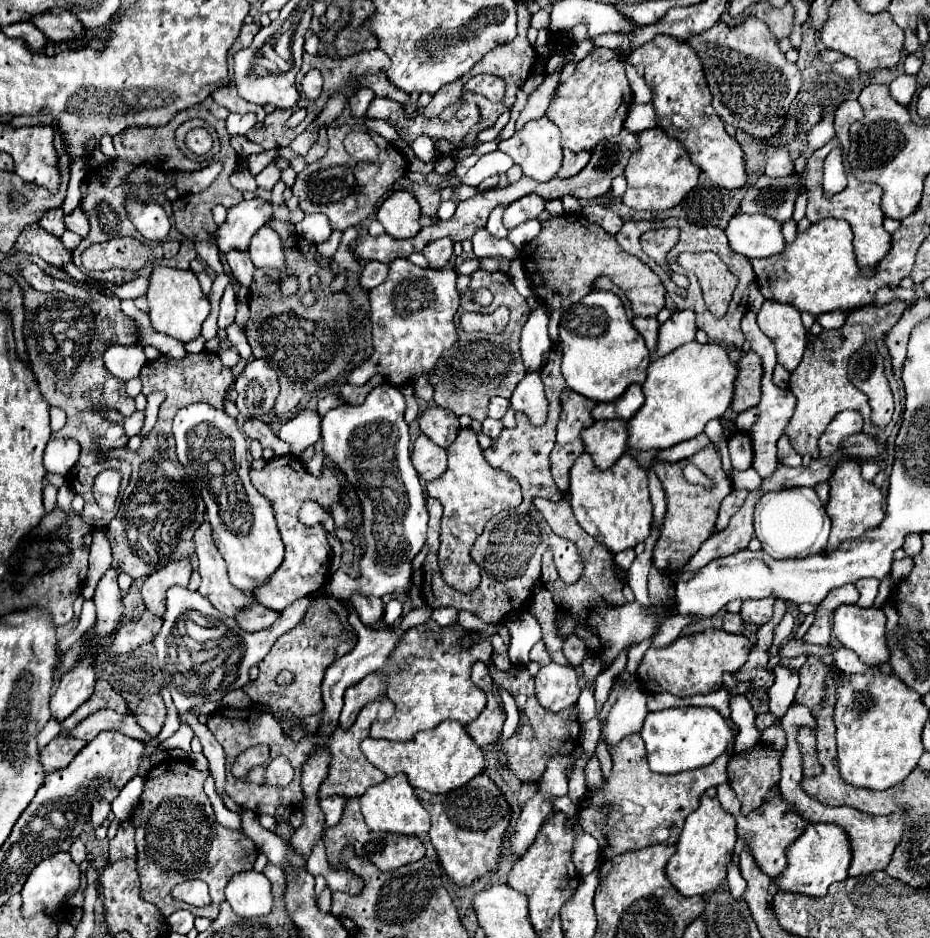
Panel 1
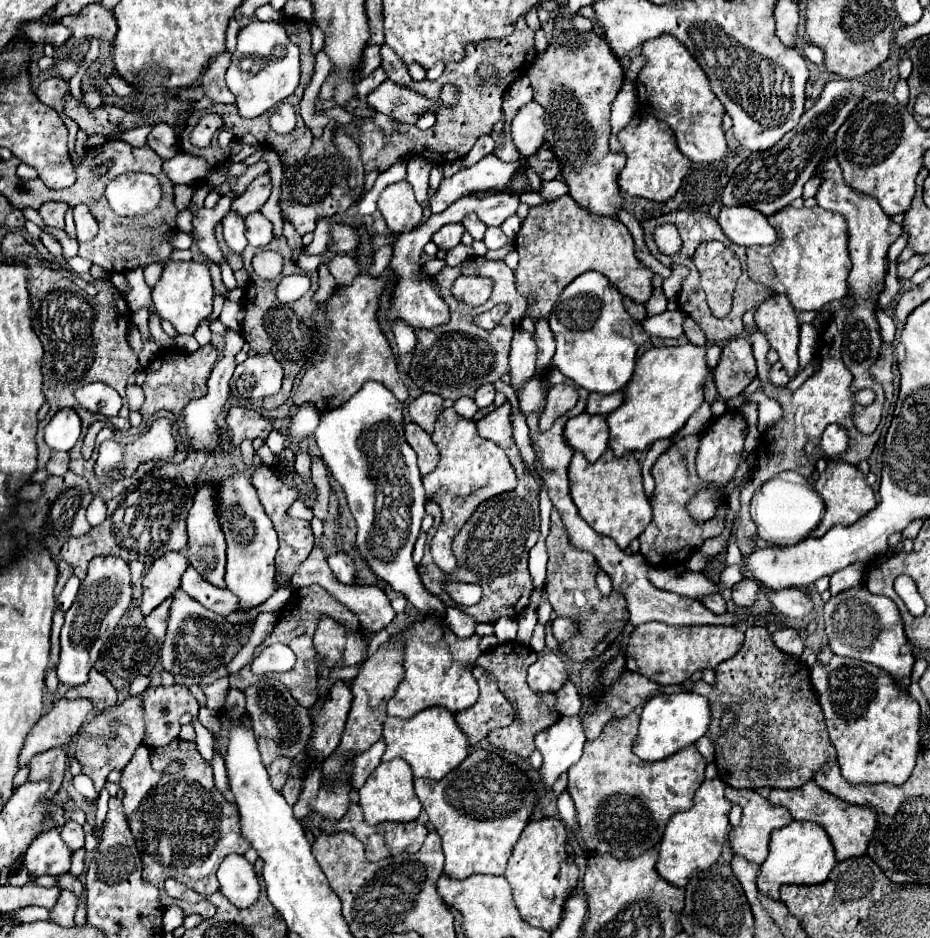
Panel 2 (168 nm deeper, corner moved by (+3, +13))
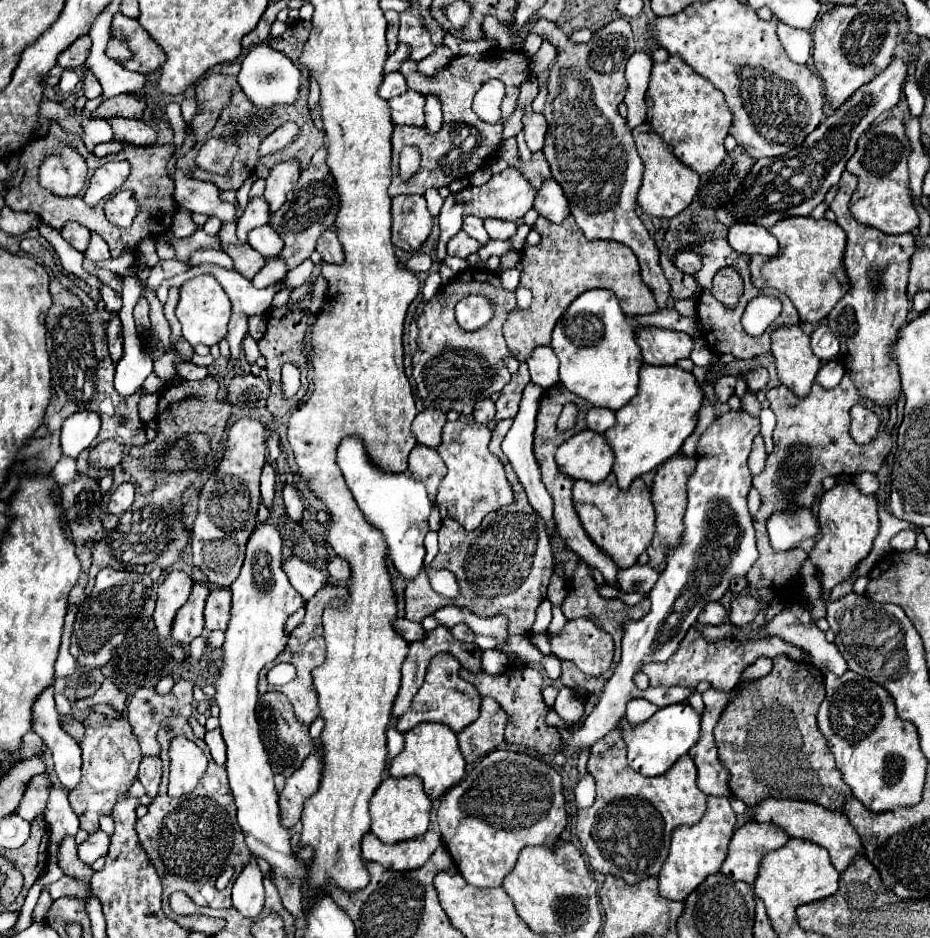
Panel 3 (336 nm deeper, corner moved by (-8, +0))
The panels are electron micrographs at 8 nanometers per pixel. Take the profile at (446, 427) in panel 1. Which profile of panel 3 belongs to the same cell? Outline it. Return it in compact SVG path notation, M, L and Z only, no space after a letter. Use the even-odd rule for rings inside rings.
M425 409L421 411L413 421L413 435L417 443L423 443L427 447L437 447L441 443L441 429L445 425L447 417L441 409Z

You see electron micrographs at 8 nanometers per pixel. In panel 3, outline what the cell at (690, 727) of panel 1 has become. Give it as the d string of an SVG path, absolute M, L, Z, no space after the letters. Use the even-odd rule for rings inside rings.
M679 703L659 709L651 719L639 725L631 725L625 717L619 719L619 725L615 727L627 745L627 761L629 767L645 777L657 777L671 769L671 765L697 743L699 729L701 729L701 715L693 711L691 705Z

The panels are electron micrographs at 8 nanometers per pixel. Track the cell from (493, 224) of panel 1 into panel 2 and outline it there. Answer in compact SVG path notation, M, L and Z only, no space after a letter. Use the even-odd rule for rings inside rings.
M488 227L484 235L484 243L489 250L497 250L506 246L509 238L504 236L500 227Z

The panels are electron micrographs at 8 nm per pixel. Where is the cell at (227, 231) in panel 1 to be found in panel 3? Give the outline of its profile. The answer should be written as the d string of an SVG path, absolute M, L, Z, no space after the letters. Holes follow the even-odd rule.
M283 161L281 165L271 167L271 173L267 177L267 187L263 193L271 205L271 213L275 213L285 203L285 197L297 185L299 175L301 175L299 161Z

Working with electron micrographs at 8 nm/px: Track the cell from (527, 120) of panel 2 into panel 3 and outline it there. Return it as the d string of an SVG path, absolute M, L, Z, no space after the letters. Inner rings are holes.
M529 113L523 115L523 133L525 133L525 143L531 151L541 151L543 141L545 141L545 131L547 131L547 121L543 113Z

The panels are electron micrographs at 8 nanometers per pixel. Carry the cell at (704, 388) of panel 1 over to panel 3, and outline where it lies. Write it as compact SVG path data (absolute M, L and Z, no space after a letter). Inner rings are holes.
M643 365L639 371L639 379L641 381L637 395L615 413L615 427L603 433L607 445L611 445L613 449L613 473L617 477L617 485L623 491L629 489L635 477L653 471L655 467L679 453L683 441L693 433L697 425L697 413L703 399L703 389L693 373L679 367Z

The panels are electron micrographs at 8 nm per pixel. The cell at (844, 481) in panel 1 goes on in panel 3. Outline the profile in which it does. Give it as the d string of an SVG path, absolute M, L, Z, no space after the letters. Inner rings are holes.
M837 483L833 489L825 491L819 507L819 525L821 537L809 553L809 561L819 573L819 581L823 591L829 593L837 583L845 581L857 563L865 559L873 547L873 541L879 533L879 517L877 517L877 499L875 495L863 495L853 483L845 487L845 483Z

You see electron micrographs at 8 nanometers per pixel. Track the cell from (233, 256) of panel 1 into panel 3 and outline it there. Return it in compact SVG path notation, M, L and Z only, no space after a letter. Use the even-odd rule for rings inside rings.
M263 195L251 197L243 215L237 219L237 237L241 241L247 241L247 233L259 225L265 225L267 221L269 221L267 201L263 201Z

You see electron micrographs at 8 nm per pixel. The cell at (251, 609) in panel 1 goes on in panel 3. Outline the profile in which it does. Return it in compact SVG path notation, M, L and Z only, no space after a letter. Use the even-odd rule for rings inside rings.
M221 587L213 589L205 605L205 629L225 631L229 617L231 617L231 591Z

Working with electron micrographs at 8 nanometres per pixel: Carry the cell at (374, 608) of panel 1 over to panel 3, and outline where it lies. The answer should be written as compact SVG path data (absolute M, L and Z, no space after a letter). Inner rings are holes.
M333 557L329 563L327 563L327 573L337 579L337 581L347 581L347 577L351 575L351 569L349 569L349 563L341 557Z

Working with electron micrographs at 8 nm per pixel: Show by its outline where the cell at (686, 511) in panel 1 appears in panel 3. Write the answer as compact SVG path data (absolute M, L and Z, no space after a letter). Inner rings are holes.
M675 455L671 457L671 461L665 461L655 477L653 477L653 505L655 505L655 535L651 545L647 547L649 553L649 563L651 567L661 573L665 569L665 551L673 545L679 543L679 537L683 533L683 513L687 507L687 479L691 477L691 473L695 471L695 459L693 457L685 457L685 455Z

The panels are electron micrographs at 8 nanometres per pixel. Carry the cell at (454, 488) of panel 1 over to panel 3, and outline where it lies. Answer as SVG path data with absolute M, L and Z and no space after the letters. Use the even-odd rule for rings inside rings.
M447 421L443 427L443 441L437 453L447 465L447 475L437 493L437 505L443 517L455 519L463 529L475 529L483 517L499 507L513 503L513 489L505 477L503 463L489 451L491 431L487 425Z

